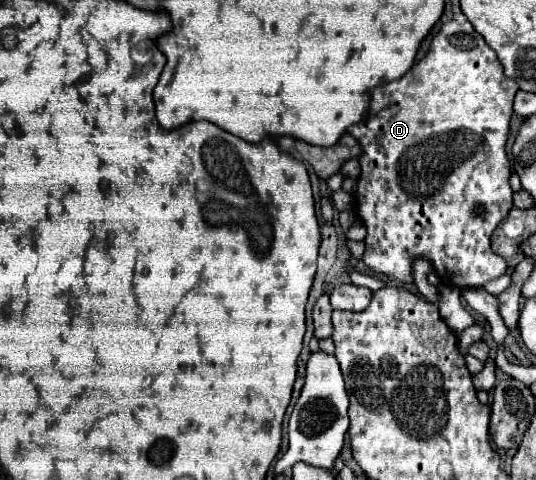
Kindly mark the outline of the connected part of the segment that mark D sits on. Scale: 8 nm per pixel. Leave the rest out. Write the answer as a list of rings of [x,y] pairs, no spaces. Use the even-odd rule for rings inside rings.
[[[446,22],[442,26],[442,30],[434,36],[434,42],[430,46],[430,52],[426,54],[424,60],[420,60],[418,64],[412,66],[412,70],[404,76],[404,78],[398,78],[398,80],[392,80],[388,82],[386,86],[378,86],[376,90],[372,90],[372,106],[370,106],[370,116],[360,122],[360,124],[354,124],[348,128],[348,132],[362,144],[362,150],[364,154],[360,156],[360,166],[362,166],[362,174],[358,178],[358,192],[356,192],[356,206],[358,206],[358,214],[360,214],[360,220],[366,224],[368,228],[368,234],[366,234],[366,250],[364,250],[364,264],[374,270],[376,274],[384,274],[388,278],[394,278],[394,280],[400,280],[400,282],[412,282],[412,262],[416,258],[426,258],[432,262],[432,266],[438,272],[438,278],[442,284],[446,286],[452,286],[452,288],[480,288],[484,282],[488,280],[494,280],[498,276],[502,276],[506,272],[506,262],[504,258],[500,258],[498,254],[492,252],[490,248],[490,236],[492,232],[496,230],[496,226],[506,218],[506,214],[510,212],[512,208],[512,188],[510,188],[510,162],[508,162],[508,156],[506,156],[506,140],[508,140],[508,132],[510,132],[510,116],[512,116],[512,100],[518,92],[518,84],[504,76],[504,70],[502,70],[502,64],[498,62],[494,50],[488,48],[488,44],[484,42],[484,38],[474,32],[474,26],[470,22]],[[476,206],[482,206],[486,210],[484,216],[476,216],[474,214],[474,208]]]

